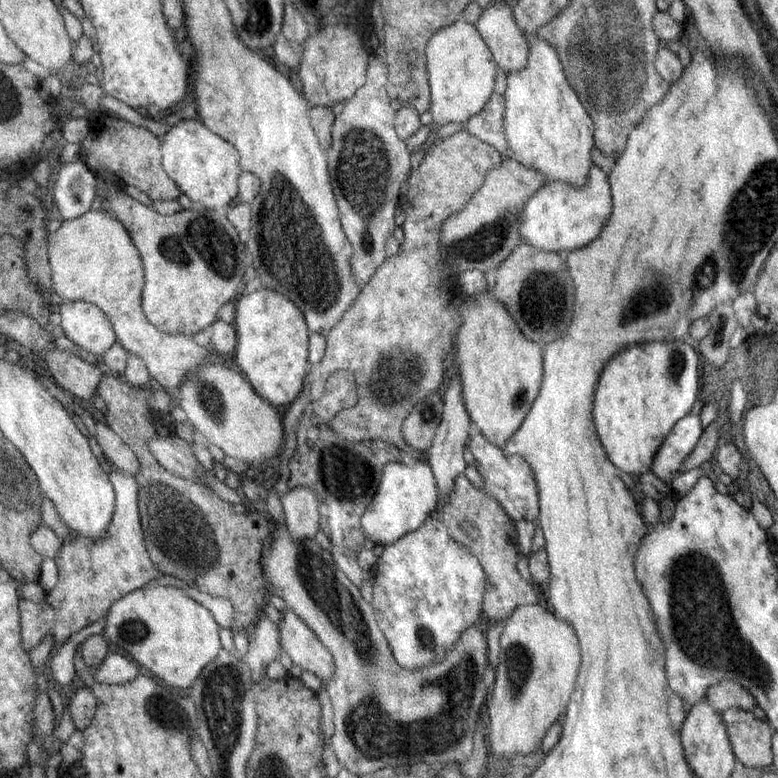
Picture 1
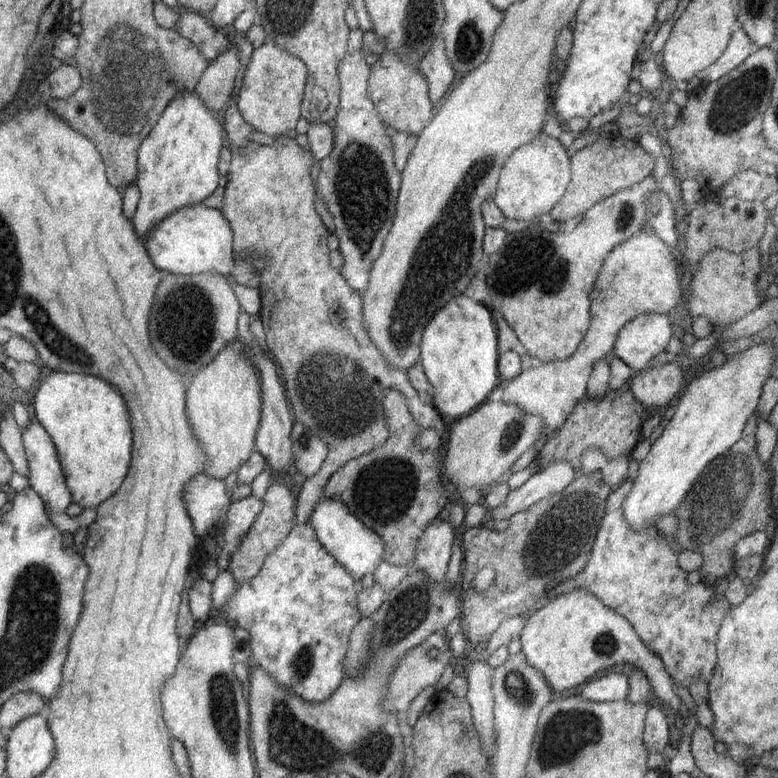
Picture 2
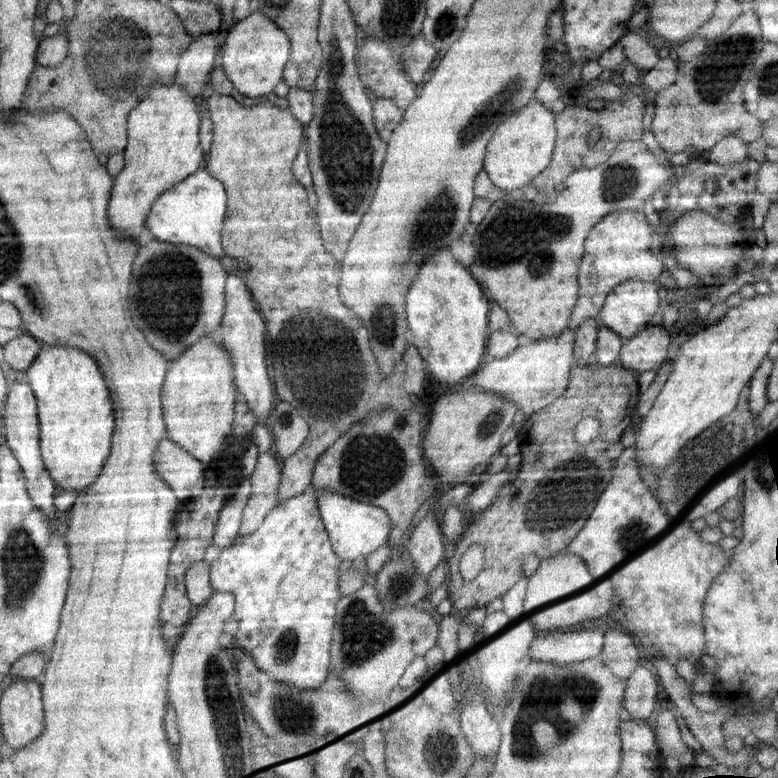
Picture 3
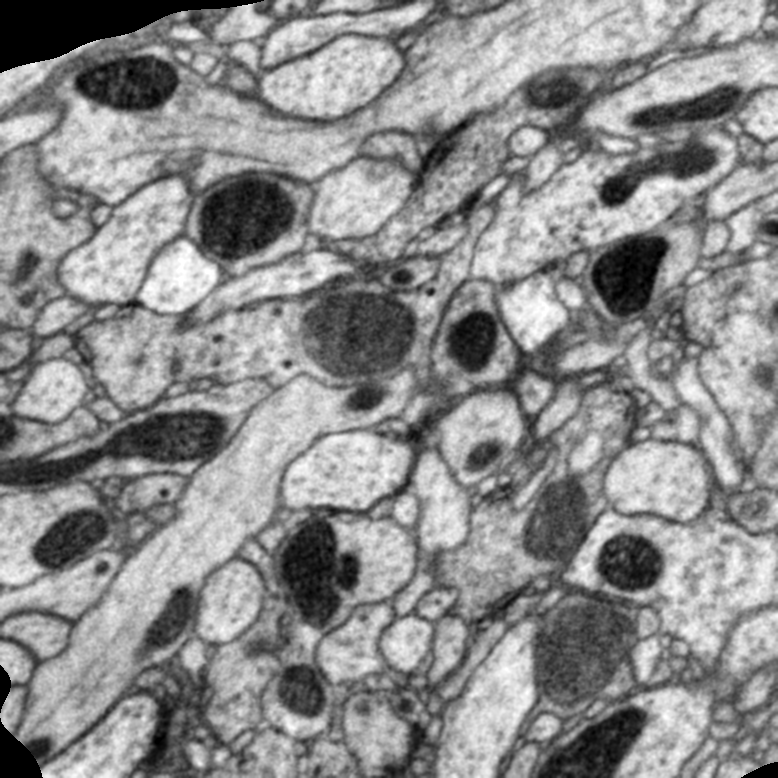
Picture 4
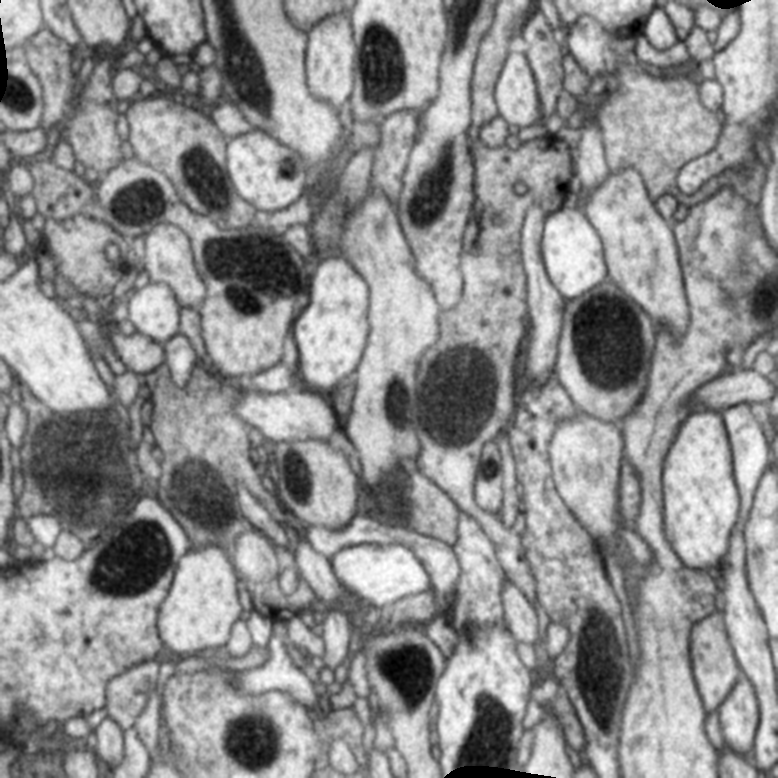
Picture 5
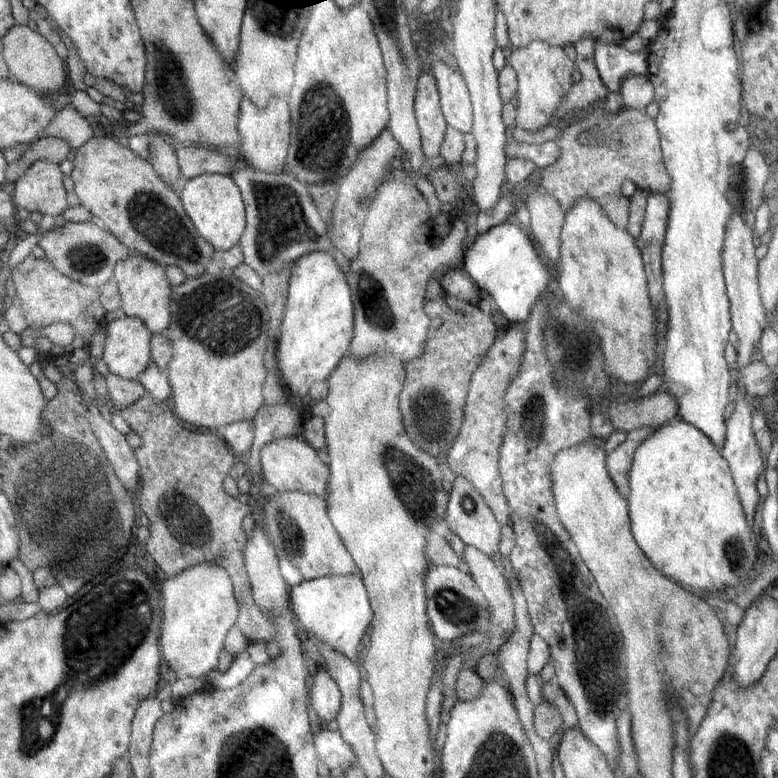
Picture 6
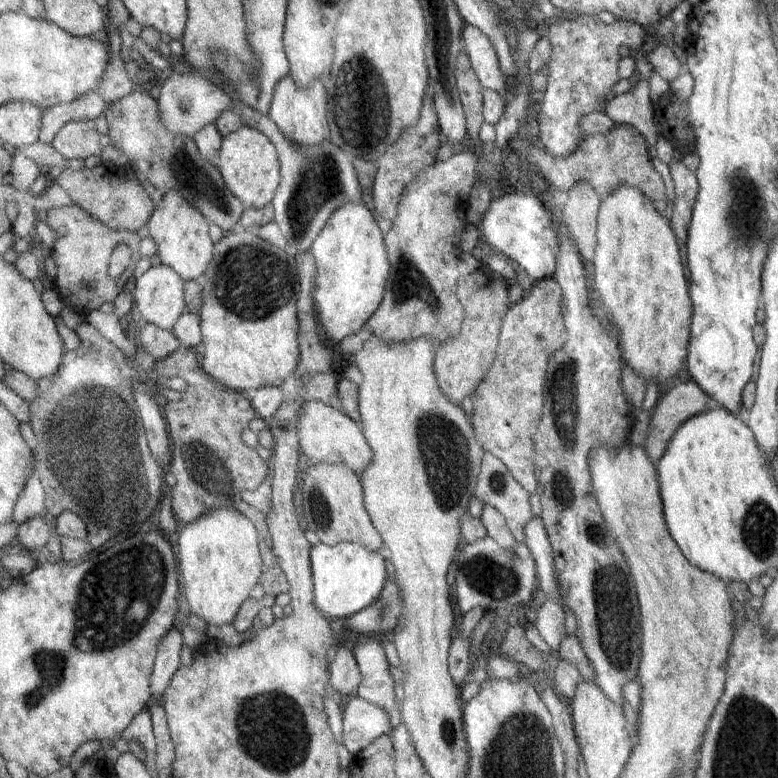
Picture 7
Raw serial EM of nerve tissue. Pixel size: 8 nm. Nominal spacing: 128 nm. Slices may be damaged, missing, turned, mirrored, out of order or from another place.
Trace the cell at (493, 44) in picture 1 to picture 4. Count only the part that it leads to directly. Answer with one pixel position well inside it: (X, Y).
(55, 317)

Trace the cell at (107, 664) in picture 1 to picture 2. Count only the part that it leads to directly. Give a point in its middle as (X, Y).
(612, 688)

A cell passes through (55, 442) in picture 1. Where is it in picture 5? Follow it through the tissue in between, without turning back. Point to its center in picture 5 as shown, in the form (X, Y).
(44, 347)

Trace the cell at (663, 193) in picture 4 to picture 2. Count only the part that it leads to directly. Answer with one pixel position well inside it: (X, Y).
(297, 610)

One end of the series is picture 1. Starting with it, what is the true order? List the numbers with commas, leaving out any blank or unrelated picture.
1, 2, 3, 4, 5, 6, 7

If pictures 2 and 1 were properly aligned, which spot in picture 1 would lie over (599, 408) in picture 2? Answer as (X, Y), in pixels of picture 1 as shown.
(135, 393)

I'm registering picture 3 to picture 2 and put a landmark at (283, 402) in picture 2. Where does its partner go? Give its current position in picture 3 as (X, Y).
(273, 370)

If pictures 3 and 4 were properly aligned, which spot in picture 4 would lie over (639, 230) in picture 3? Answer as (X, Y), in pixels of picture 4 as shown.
(348, 683)

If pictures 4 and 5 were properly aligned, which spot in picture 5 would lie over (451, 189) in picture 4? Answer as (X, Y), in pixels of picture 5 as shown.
(549, 539)

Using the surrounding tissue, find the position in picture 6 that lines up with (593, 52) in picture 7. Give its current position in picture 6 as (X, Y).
(554, 83)

